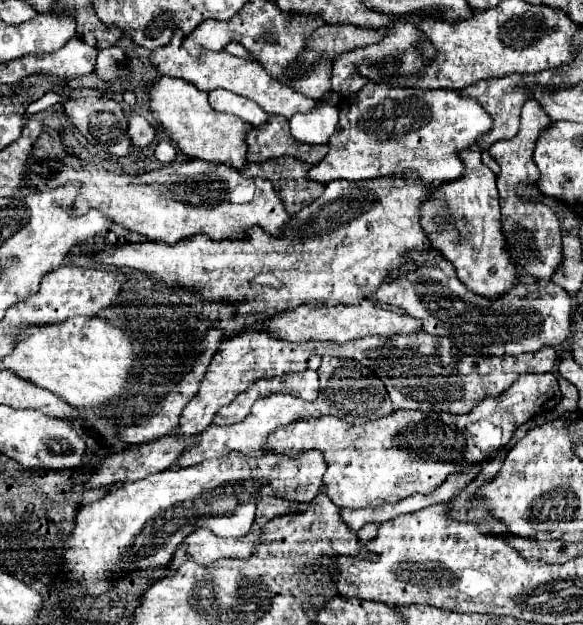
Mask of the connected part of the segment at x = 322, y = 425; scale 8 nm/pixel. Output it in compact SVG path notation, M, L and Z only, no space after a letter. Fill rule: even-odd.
M526 373L526 375L520 375L518 381L516 381L510 389L506 389L506 391L502 393L502 397L498 397L498 399L482 399L482 403L478 403L478 407L474 407L474 411L472 411L470 415L420 413L420 411L394 411L394 413L388 415L388 417L382 417L382 419L376 419L376 421L370 421L370 423L364 423L364 425L350 425L350 423L346 423L346 421L342 421L342 419L338 419L338 417L306 419L306 421L290 423L290 425L286 425L286 427L278 427L274 433L268 435L268 441L264 443L264 447L266 447L268 453L288 455L288 457L296 457L296 455L306 453L306 451L312 451L312 449L322 451L322 453L324 453L324 461L326 461L326 465L328 465L328 469L326 469L326 473L324 473L322 487L324 487L328 499L330 499L334 505L338 505L338 507L350 507L350 509L358 509L358 507L380 507L380 505L386 505L386 503L398 503L400 499L404 499L404 497L408 497L408 495L412 495L412 493L432 493L436 487L440 487L440 485L444 483L444 479L446 479L450 473L460 471L460 469L466 469L466 467L472 467L472 465L476 465L476 463L482 463L484 459L488 459L488 457L494 453L494 449L504 447L504 445L512 439L514 431L516 431L520 425L524 425L532 415L542 413L544 409L550 407L550 403L554 403L554 407L556 407L556 403L560 401L560 397L562 397L562 395L560 395L558 379L556 379L554 373L542 373L542 375L530 375L530 373Z

